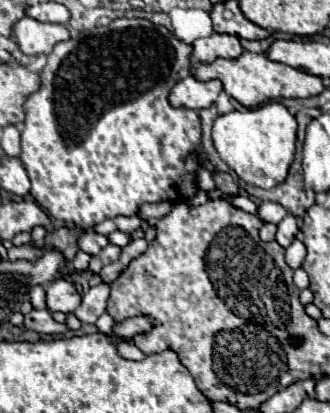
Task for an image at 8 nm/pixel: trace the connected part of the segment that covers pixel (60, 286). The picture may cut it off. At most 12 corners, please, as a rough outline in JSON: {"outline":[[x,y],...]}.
{"outline":[[67,279],[49,283],[49,311],[73,313],[81,295]]}

